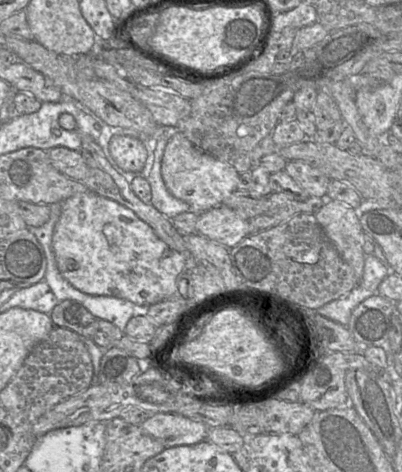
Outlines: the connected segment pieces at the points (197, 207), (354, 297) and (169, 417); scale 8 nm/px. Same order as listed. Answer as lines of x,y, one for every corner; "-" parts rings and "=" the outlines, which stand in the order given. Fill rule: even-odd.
172,131
161,163
161,175
168,191
186,202
191,210
204,212
212,209
236,191
239,173
234,167
196,148
184,134
=
358,284
348,294
325,304
316,311
328,319
347,326
354,308
375,293
377,292
372,292
=
156,413
147,418
140,426
146,434
161,442
164,448
197,444
207,440
209,431
205,424
177,413

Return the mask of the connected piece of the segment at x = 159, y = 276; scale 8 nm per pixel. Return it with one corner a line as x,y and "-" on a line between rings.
91,191
62,202
52,248
61,275
76,289
93,296
128,300
138,309
170,299
189,258
171,249
132,210

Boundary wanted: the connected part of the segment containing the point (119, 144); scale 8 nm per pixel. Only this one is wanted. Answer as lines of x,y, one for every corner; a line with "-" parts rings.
114,135
109,141
109,152
122,169
134,173
142,171
148,157
144,142
127,135

